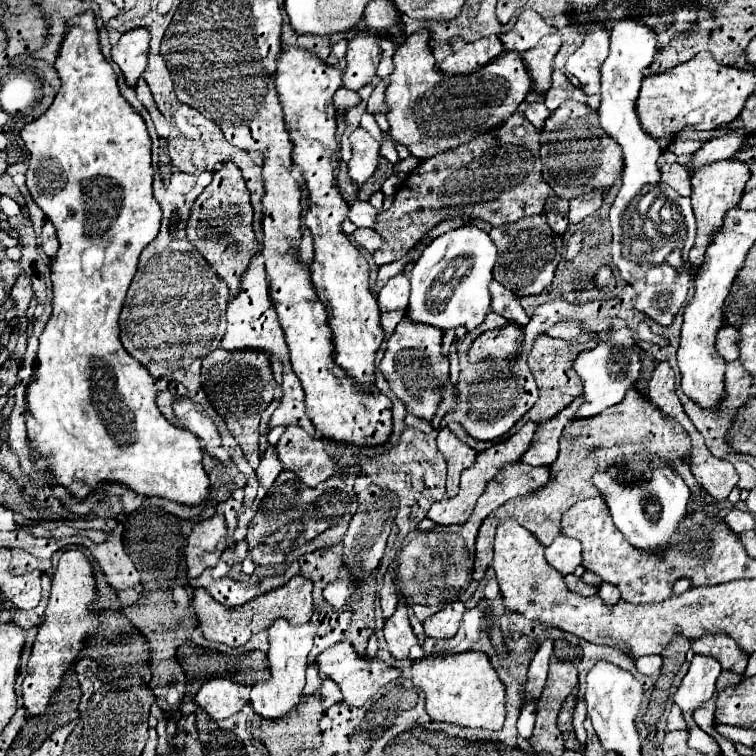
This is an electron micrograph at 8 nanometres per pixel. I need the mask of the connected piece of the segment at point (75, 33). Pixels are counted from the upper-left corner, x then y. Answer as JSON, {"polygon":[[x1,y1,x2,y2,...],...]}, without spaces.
{"polygon":[[86,11,70,21,68,33,64,37,64,43,60,47,60,53,58,53,54,67,62,79,62,89,58,91,58,95,56,95,54,103,48,107,48,111,42,113,36,121,24,125,20,131,20,137,24,139,26,149,30,151,30,167,26,173,26,187,32,195,32,199,36,201,36,205,54,223,56,237,60,243,60,249,58,249,56,257,52,259,52,269,50,269,52,271,50,273,52,291,54,291,52,315,44,327,44,333,40,335,40,347,38,347,38,357,36,357,38,365,36,365,36,369,32,373,32,381,28,383,28,389,26,389,26,437,28,437,28,445,32,447,32,459,34,459,38,473,50,473,58,481,58,485,62,485,74,499,80,499,80,501,86,499,94,489,98,489,106,483,122,483,130,491,134,491,142,497,162,497,162,499,168,499,168,501,174,501,174,503,180,503,186,507,198,507,206,501,206,495,210,491,210,481,208,481,208,475,202,467,204,451,202,451,196,435,192,435,190,431,184,431,164,419,164,415,158,411,158,405,156,405,156,387,154,387,152,375,148,375,148,371,144,367,140,367,136,363,136,359,132,359,132,355,128,355,124,351,120,337,118,337,120,335,118,315,122,311,126,291,134,279,138,257,140,257,142,249,158,235,160,219,162,219,160,205,156,203,156,199,152,195,152,175,154,175,152,165,150,165,152,141,146,131,144,119,138,115,138,111,134,111,124,101,124,97,118,91,118,77,100,51,98,29,96,29,96,19,94,19,92,11]]}

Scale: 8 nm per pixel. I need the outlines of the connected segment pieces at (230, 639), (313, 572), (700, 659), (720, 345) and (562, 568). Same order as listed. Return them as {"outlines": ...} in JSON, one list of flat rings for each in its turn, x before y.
{"outlines":[[[296,575,278,591,270,591,262,597,256,597,238,609,228,609,228,607,220,605,218,601,214,601,206,589,196,589,194,599,192,599,192,607,194,607,194,613,198,617,198,627,204,635,204,639,212,641,212,643,222,643,222,645,228,645,234,649,234,647,246,645,252,635,256,635,262,629,268,629,276,619,286,619,292,625,308,623,312,613,314,613,312,583,308,579,304,579,302,575]],[[340,543,304,555,300,559,300,567,302,567,302,575,315,583,313,590,315,607,320,611,333,612,333,608,326,604,322,597,322,592,328,583,336,581,340,573]],[[694,655,682,685,678,687,674,701,680,705,682,711,694,711,702,703,706,703,714,695,714,683,720,675,722,667,716,659,708,655]],[[726,325,716,333,716,351,718,355,730,363,738,359,738,351,736,351,736,327]],[[558,535,554,543,544,549,544,555,546,555,546,561,556,571,560,571,562,575,568,575,568,573,574,573,574,569,582,563,580,551,582,551,580,541,566,535]]]}

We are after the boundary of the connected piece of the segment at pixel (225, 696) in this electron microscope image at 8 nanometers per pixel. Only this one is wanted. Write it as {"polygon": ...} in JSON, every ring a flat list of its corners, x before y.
{"polygon":[[230,679,206,681,194,697,194,703,202,707,214,721,232,717,250,701,250,687,232,683]]}

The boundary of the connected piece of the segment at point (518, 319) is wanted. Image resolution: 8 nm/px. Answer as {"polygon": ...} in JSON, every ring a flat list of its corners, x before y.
{"polygon":[[492,281,492,311,506,317,508,321,514,321,518,325,526,325,530,319,520,307,520,299,512,295,512,291,504,289,498,281]]}

